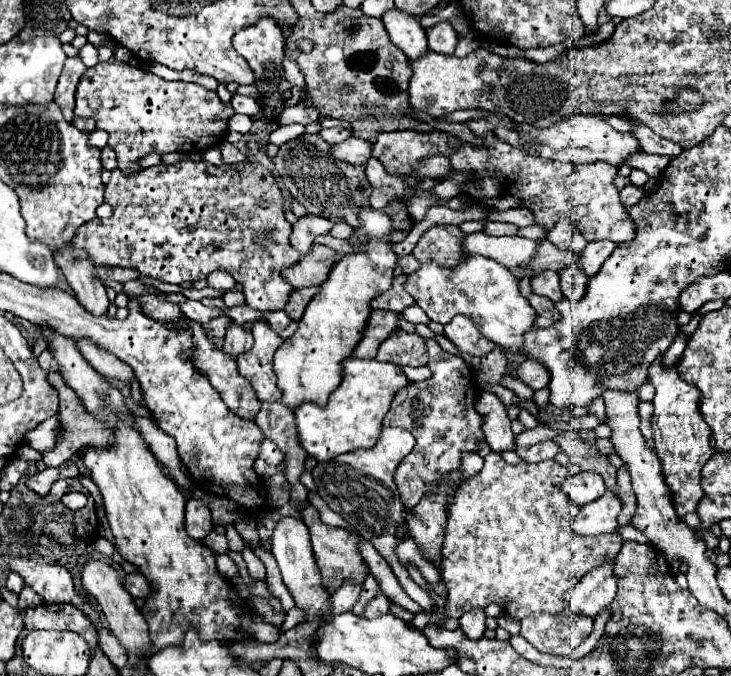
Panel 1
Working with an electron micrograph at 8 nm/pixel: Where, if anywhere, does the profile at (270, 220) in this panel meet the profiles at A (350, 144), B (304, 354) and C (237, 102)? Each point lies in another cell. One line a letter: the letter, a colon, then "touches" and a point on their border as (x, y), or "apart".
A: apart
B: apart
C: apart

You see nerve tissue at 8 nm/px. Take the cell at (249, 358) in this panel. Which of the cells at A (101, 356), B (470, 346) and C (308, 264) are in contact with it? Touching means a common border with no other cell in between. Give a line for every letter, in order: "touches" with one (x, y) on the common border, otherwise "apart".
A: apart
B: apart
C: apart

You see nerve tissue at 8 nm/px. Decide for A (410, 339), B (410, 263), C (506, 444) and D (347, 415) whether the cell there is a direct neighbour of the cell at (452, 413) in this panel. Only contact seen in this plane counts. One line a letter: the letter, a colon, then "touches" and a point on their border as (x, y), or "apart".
A: touches (426, 351)
B: apart
C: touches (479, 415)
D: touches (391, 402)

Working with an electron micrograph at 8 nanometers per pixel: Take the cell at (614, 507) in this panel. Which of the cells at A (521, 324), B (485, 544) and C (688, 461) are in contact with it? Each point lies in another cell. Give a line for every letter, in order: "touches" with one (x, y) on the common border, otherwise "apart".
A: apart
B: touches (589, 535)
C: apart

